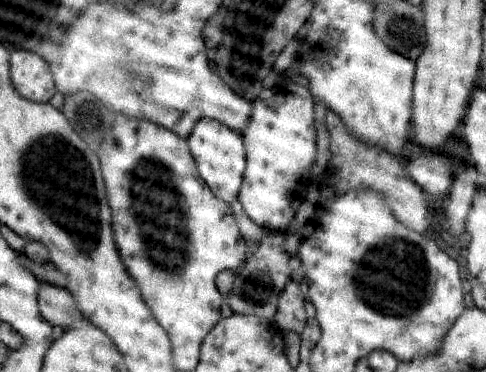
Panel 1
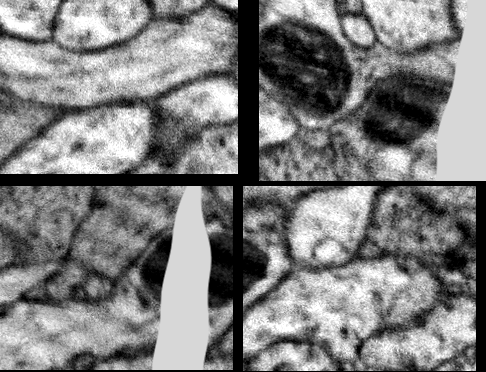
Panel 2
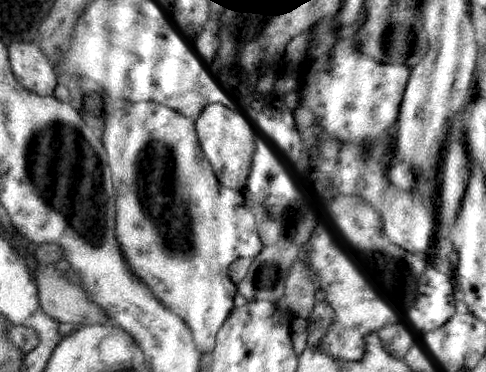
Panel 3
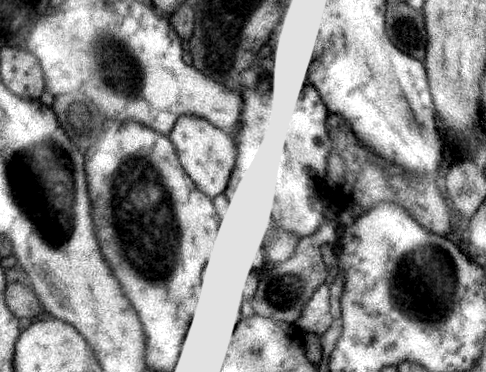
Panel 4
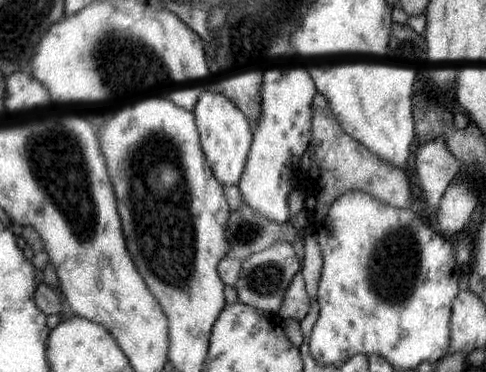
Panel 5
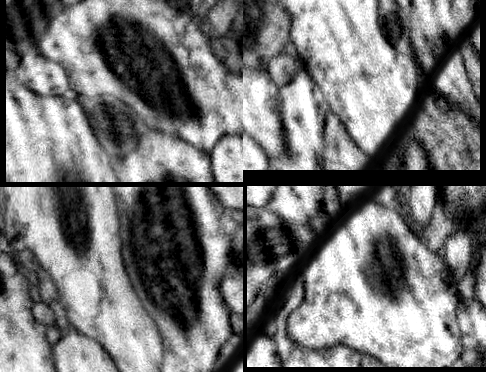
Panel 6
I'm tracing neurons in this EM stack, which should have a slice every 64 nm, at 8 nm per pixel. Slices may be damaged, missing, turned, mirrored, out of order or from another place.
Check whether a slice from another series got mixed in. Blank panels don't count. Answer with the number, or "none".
2

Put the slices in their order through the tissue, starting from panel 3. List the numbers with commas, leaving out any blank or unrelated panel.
3, 1, 4, 5, 6

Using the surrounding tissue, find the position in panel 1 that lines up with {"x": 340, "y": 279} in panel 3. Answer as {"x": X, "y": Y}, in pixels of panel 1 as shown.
{"x": 325, "y": 298}

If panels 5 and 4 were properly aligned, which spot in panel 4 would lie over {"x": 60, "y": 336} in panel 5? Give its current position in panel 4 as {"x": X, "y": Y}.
{"x": 31, "y": 338}

